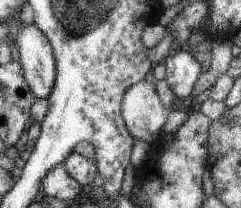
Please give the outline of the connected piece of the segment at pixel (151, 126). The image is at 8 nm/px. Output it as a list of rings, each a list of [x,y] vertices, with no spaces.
[[[145,79],[131,84],[124,91],[120,110],[131,136],[150,145],[160,136],[160,128],[168,113],[155,87]]]

